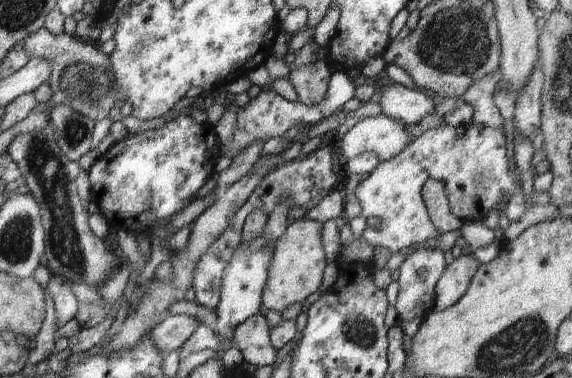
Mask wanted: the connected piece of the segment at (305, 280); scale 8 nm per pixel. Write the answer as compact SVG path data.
M301 218L291 223L279 237L273 249L273 259L267 267L267 281L262 291L262 305L268 310L283 311L289 305L301 304L319 289L326 266L323 251L323 224L320 221Z

